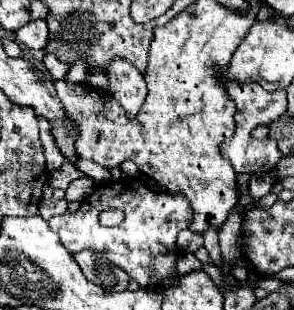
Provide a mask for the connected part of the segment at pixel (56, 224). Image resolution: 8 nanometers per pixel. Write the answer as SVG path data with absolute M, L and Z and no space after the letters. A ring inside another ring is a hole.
M121 179L113 183L101 183L97 189L81 201L77 213L63 213L49 221L51 231L55 231L69 253L79 253L83 249L99 251L121 267L141 289L159 287L167 279L179 277L175 265L179 257L177 235L191 223L191 205L187 197L179 193L155 191L141 179ZM105 209L121 209L125 213L123 223L117 227L101 227L99 213Z

